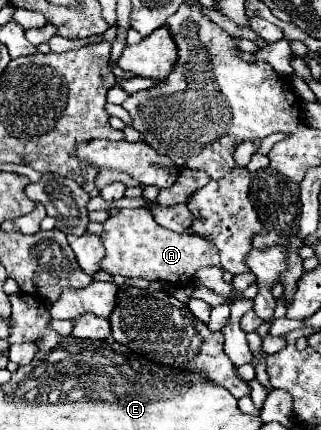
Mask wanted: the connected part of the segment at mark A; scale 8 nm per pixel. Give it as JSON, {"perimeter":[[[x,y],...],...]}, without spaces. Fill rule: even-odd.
{"perimeter":[[[145,207],[121,209],[117,215],[109,217],[103,225],[101,241],[107,253],[101,259],[99,269],[111,275],[145,277],[149,281],[161,279],[161,281],[169,281],[183,287],[191,283],[193,275],[201,267],[219,265],[219,253],[217,249],[213,249],[213,245],[209,245],[209,241],[201,241],[201,237],[175,233],[157,225]]]}

